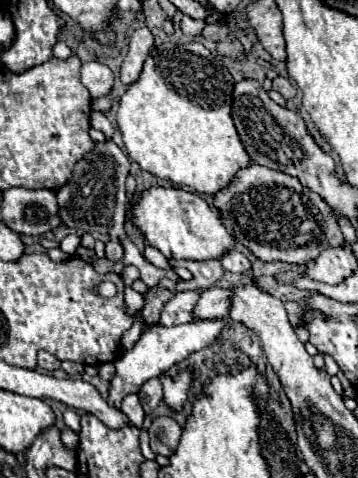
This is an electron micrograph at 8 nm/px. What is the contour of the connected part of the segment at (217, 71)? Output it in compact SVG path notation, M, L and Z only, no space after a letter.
M164 43L154 47L144 61L140 79L126 89L118 107L116 121L128 155L154 177L168 179L174 185L186 185L196 193L216 195L230 183L238 169L248 167L252 161L240 143L234 121L230 117L232 87L234 79L226 65L222 65L220 59L214 57L202 43Z

